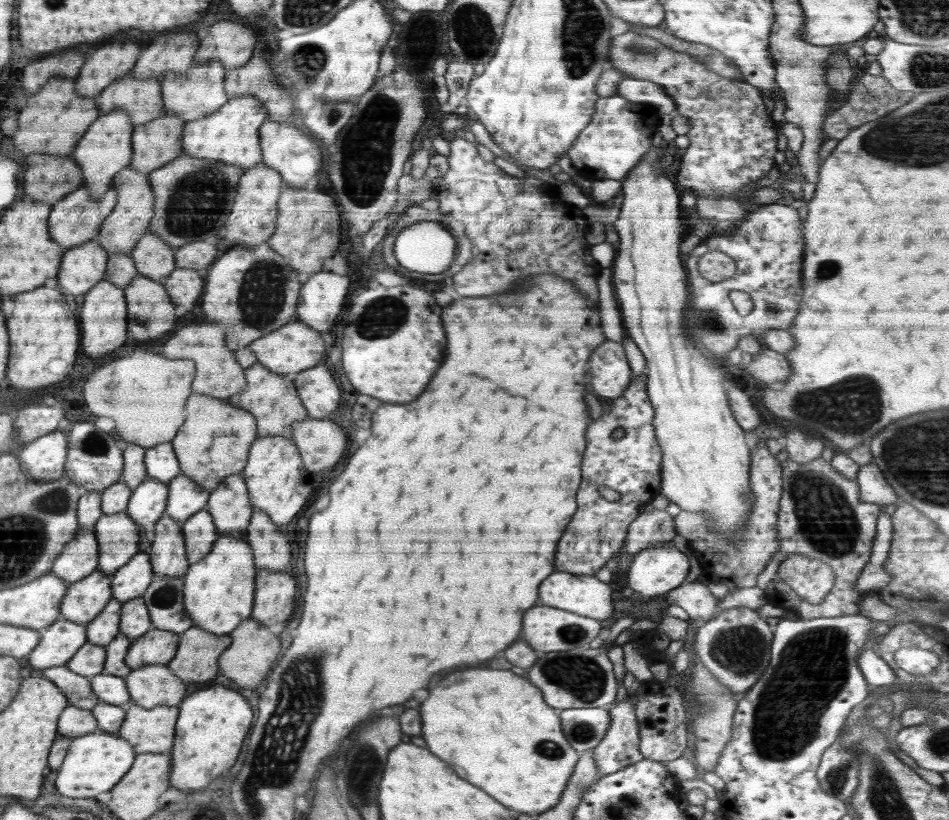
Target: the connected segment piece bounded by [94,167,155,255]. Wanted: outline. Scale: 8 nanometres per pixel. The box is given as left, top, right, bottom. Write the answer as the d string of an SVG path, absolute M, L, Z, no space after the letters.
M130 167L124 168L121 173L113 179L112 187L119 194L117 207L112 214L105 219L105 224L101 228L94 241L102 244L106 251L112 253L131 253L142 235L148 232L149 225L154 216L155 195L147 174L141 174Z

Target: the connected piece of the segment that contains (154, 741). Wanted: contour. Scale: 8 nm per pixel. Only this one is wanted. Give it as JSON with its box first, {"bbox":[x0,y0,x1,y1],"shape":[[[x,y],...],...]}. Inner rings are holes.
{"bbox":[117,704,179,754],"shape":[[[133,704],[117,734],[129,740],[138,754],[170,752],[179,712],[178,706],[158,705],[145,709]]]}

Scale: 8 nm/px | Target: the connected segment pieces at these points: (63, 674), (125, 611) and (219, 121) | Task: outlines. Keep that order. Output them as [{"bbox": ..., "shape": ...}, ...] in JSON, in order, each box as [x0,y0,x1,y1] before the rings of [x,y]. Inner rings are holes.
[{"bbox":[42,665,100,710],"shape":[[[66,665],[50,667],[43,671],[42,677],[56,684],[66,694],[69,705],[92,710],[100,702],[92,690],[90,678],[72,673]]]},{"bbox":[120,597,152,643],"shape":[[[143,597],[133,598],[123,604],[120,632],[133,643],[152,629],[150,613]]]},{"bbox":[182,97,267,170],"shape":[[[232,97],[220,110],[185,124],[182,138],[183,154],[191,158],[218,160],[249,170],[262,162],[259,129],[267,116],[266,105],[258,97]]]}]

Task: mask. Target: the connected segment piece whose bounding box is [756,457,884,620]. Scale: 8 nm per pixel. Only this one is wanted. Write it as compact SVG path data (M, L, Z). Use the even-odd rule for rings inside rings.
M822 457L808 464L798 464L786 459L781 462L781 469L783 486L778 511L780 548L766 564L766 568L758 574L756 585L766 592L768 603L784 610L793 610L802 619L834 618L858 613L860 602L866 594L856 589L856 582L870 562L878 516L884 508L880 504L862 501L858 483L844 478ZM794 554L820 560L834 572L834 585L822 602L807 603L778 577L778 566Z

